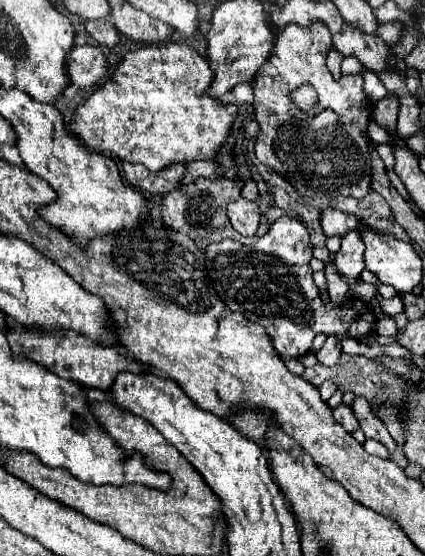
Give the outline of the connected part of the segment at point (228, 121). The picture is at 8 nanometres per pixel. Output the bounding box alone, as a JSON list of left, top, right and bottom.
[73,44,237,172]

